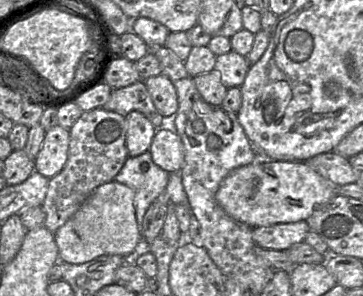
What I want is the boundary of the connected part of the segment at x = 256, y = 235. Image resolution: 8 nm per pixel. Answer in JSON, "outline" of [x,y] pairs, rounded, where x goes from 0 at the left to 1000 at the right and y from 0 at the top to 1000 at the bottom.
{"outline":[[[829,743],[697,770],[694,804],[719,838],[785,848],[810,824],[837,818],[851,780],[846,747]]]}

